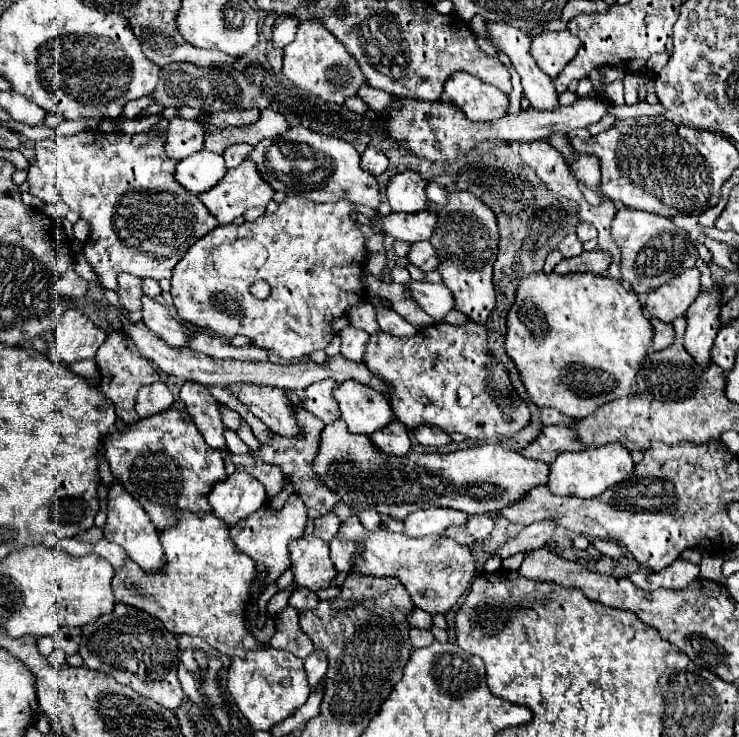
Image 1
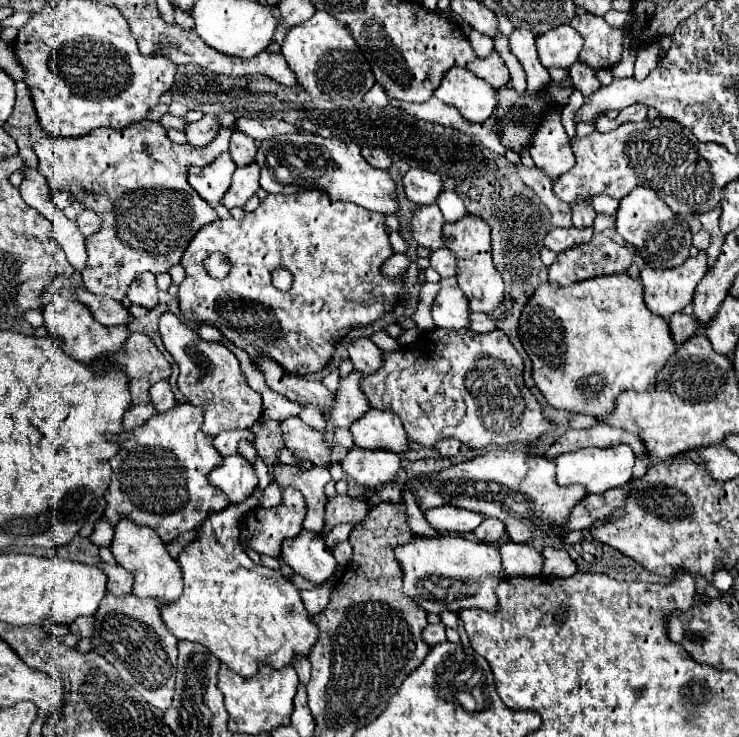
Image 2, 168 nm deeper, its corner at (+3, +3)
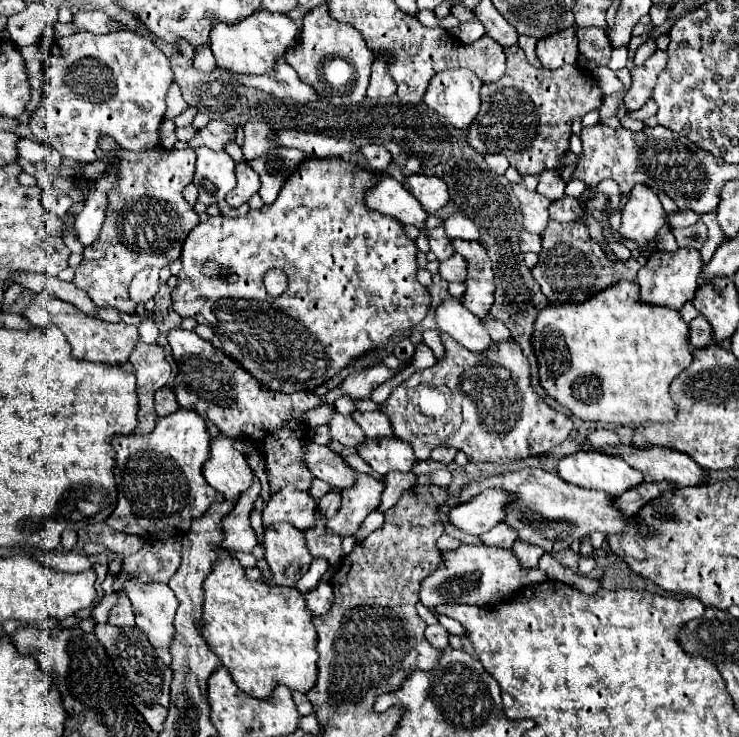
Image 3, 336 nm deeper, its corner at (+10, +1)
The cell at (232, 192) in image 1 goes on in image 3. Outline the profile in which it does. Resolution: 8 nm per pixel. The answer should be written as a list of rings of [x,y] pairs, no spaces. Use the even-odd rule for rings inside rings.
[[[246,163],[236,165],[236,179],[238,179],[236,187],[226,195],[226,203],[230,207],[240,207],[260,189],[260,179],[258,179],[256,171]]]

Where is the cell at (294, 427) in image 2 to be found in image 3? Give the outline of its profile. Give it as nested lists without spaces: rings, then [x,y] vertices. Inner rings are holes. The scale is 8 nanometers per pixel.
[[[308,441],[304,445],[304,459],[306,467],[312,471],[314,477],[326,481],[336,489],[344,489],[354,483],[354,469],[350,469],[340,455],[332,453],[324,445]]]

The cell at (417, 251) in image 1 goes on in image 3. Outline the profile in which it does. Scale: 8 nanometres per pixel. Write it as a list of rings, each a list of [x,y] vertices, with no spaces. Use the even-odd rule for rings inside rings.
[[[452,255],[446,261],[440,261],[440,277],[448,283],[452,281],[464,281],[466,279],[466,261],[462,259],[462,255]]]

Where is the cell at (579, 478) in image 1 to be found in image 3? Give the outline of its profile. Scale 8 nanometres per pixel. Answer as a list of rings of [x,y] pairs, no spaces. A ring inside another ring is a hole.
[[[582,449],[558,461],[558,475],[566,483],[608,491],[614,497],[642,483],[642,473],[630,467],[626,461],[600,451]]]

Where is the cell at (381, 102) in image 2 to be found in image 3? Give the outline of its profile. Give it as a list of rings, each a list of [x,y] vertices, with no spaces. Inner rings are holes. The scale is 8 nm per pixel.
[[[376,59],[372,67],[372,77],[368,85],[368,99],[386,99],[396,93],[394,79],[386,73],[386,61]]]

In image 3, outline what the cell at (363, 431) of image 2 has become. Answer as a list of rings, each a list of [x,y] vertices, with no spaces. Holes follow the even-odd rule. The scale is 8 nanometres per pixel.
[[[398,437],[366,439],[356,447],[356,453],[380,475],[390,471],[410,471],[416,461],[412,447]]]

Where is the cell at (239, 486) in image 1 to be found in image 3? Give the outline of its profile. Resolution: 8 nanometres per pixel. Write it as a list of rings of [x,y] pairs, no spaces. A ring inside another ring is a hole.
[[[222,435],[210,443],[210,459],[204,463],[204,477],[226,499],[238,501],[240,493],[252,485],[254,475],[246,457],[236,451],[232,439]]]

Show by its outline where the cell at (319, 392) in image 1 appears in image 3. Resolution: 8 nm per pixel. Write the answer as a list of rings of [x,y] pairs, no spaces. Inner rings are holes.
[[[352,411],[350,417],[358,423],[358,427],[364,431],[364,435],[368,439],[372,437],[390,437],[394,435],[390,429],[390,421],[384,413],[380,411],[372,411],[372,413],[360,413],[360,411]]]

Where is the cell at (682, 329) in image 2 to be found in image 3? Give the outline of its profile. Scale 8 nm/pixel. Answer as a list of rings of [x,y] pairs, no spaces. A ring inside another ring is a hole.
[[[698,315],[688,325],[690,325],[690,339],[688,339],[688,343],[690,343],[692,349],[700,349],[700,347],[706,347],[706,345],[712,343],[712,335],[710,335],[712,331],[710,331],[710,325],[708,325],[704,315]]]

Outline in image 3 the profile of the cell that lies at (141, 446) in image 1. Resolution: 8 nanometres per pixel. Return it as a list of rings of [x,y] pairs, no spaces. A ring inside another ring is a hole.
[[[180,407],[178,411],[160,417],[152,433],[114,437],[112,447],[116,451],[114,479],[118,487],[118,503],[106,525],[110,525],[114,531],[132,533],[142,539],[170,539],[186,533],[194,519],[200,519],[214,503],[224,501],[222,493],[212,489],[202,475],[206,457],[210,457],[210,433],[206,429],[206,421],[196,411]]]

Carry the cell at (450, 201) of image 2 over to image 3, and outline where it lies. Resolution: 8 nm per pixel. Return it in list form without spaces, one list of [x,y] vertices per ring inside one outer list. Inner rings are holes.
[[[460,211],[450,213],[444,219],[444,231],[450,239],[470,239],[470,241],[478,241],[480,233],[476,229],[476,225]]]

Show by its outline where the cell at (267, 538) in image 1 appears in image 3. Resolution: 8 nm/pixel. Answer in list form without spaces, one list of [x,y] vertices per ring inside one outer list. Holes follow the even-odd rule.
[[[286,485],[282,491],[270,497],[268,507],[262,513],[262,523],[264,527],[270,527],[278,521],[286,521],[300,531],[306,531],[310,525],[314,525],[314,511],[316,501],[306,491],[298,491],[296,487]]]

